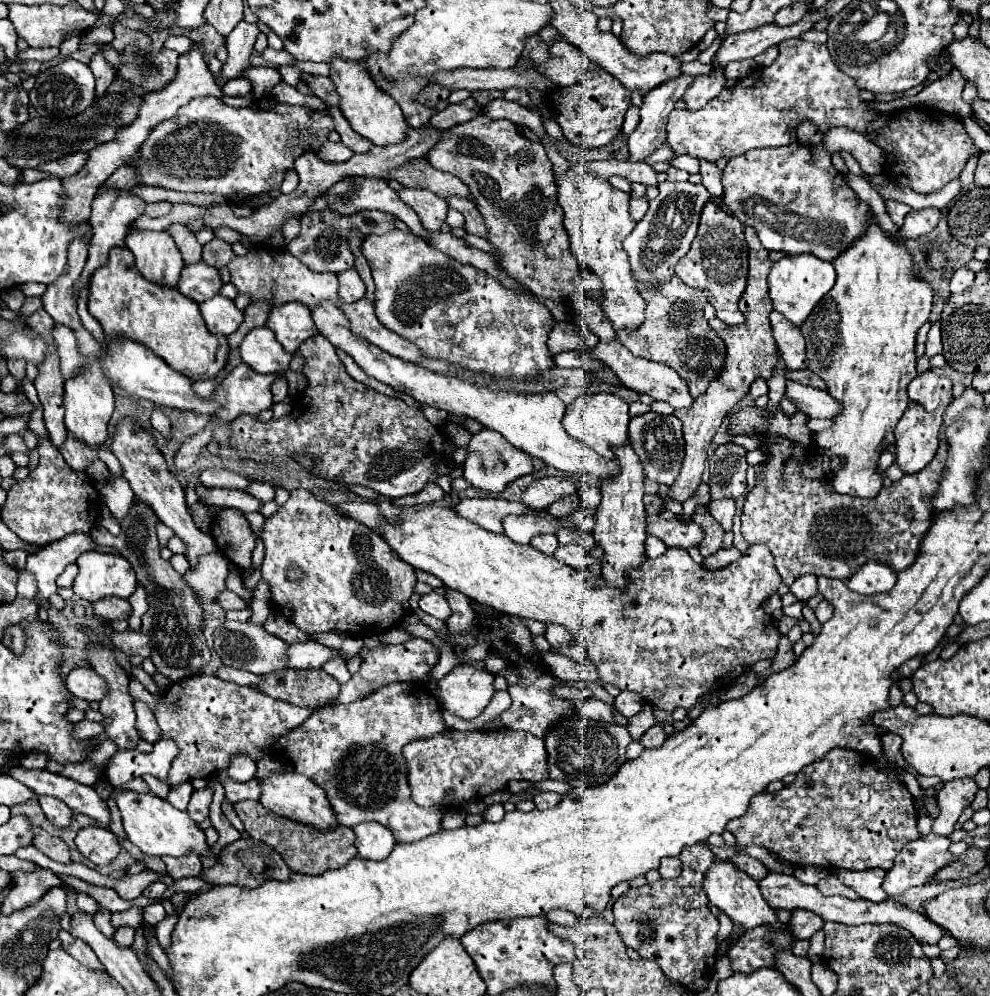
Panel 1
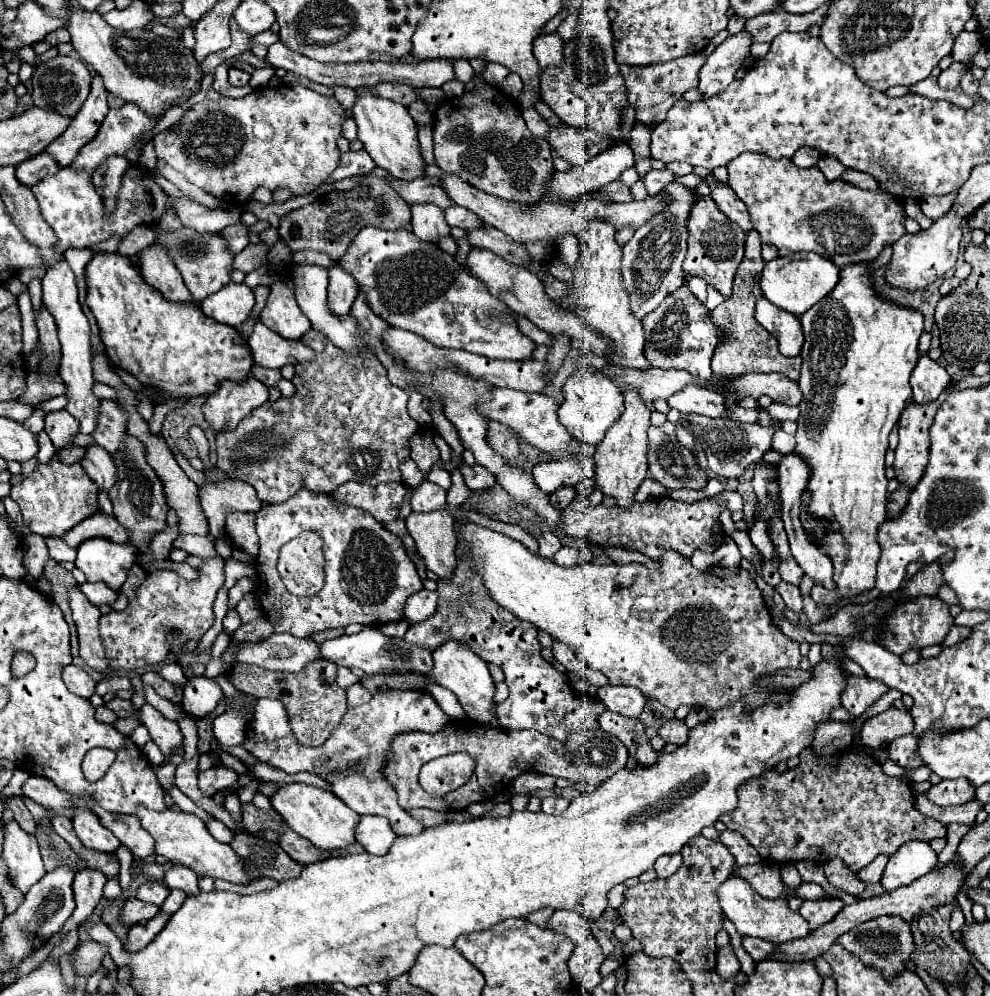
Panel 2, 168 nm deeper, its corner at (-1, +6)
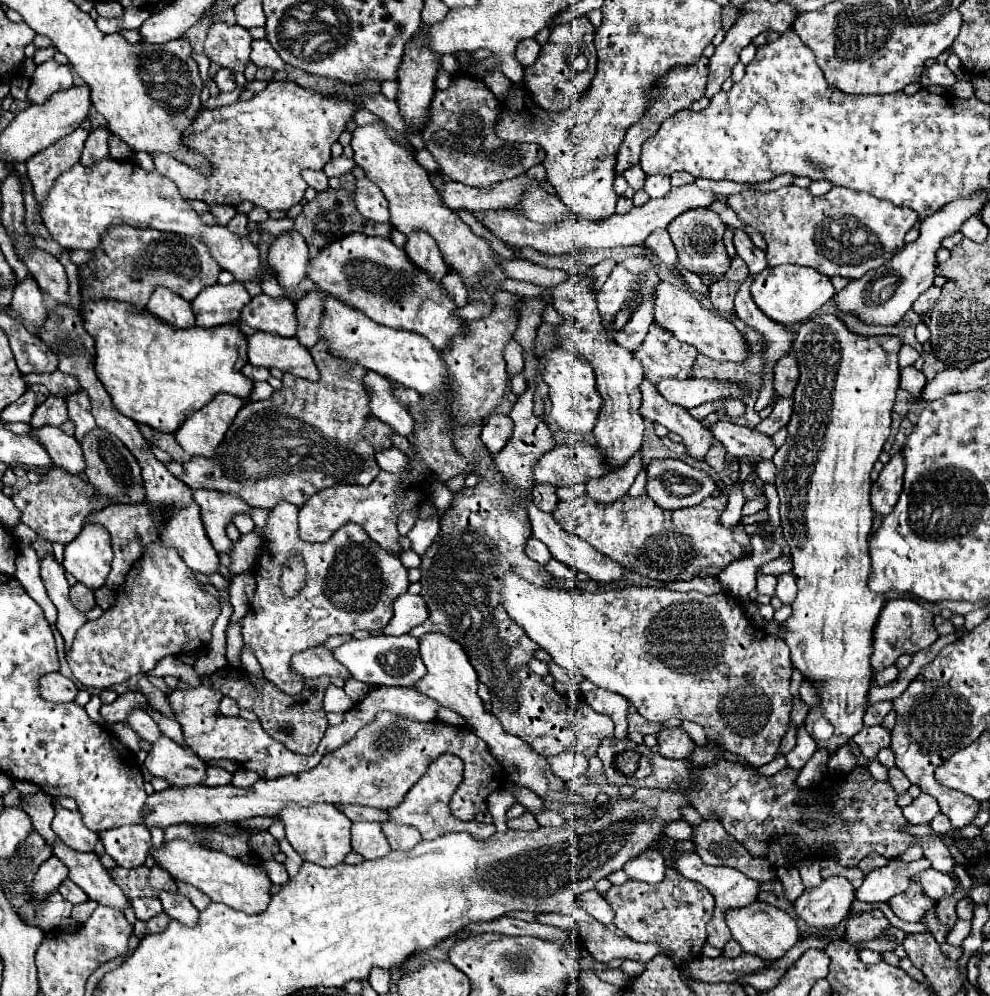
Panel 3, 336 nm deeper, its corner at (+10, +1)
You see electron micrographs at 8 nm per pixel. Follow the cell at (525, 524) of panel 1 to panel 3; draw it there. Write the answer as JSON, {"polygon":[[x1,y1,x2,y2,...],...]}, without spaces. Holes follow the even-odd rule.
{"polygon":[[580,495,574,501,560,501,552,515,568,533,588,541,596,551,620,563,624,569,638,571,656,581,688,581,698,575,714,577,730,561,740,559,746,549,752,549,742,525,734,531,720,525,726,503,726,495,714,495,700,505,666,511,652,503,650,497,634,499,624,495,614,503,598,503]]}

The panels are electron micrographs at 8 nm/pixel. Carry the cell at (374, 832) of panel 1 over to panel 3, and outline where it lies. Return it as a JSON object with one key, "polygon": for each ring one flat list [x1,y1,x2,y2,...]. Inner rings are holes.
{"polygon":[[352,823,352,849,364,859,378,859,390,853,380,823]]}

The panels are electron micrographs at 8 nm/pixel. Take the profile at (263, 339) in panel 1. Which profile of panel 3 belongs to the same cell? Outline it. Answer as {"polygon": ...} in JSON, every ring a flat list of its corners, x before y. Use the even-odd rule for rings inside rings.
{"polygon":[[256,331,248,337,248,359,254,367,278,367,284,373,304,377,308,381,318,381,318,369,306,347,298,343,296,337,280,337]]}

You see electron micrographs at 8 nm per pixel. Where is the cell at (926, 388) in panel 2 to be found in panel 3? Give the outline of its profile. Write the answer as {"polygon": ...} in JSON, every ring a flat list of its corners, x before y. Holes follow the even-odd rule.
{"polygon":[[904,367,900,371,900,387,906,389,912,395,914,403,918,403,918,401,922,401,922,391,926,387,926,377,916,367]]}

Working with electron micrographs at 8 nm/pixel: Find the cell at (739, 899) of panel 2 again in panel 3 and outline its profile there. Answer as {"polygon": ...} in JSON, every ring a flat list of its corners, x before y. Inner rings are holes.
{"polygon":[[756,901,746,907,738,907,738,909,734,907,732,911,726,911,726,925,732,937,742,945,746,953,756,953,766,961,780,959,792,945,796,945,800,935,796,921,786,911,764,901]]}

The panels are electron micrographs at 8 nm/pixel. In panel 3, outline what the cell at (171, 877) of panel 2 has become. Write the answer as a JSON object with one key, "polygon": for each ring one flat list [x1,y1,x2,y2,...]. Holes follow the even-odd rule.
{"polygon":[[162,891,160,901,162,901,162,907,164,907,164,913,168,913,172,919,176,919,176,921,180,921,188,927,194,927,198,923,198,909,180,891,178,893]]}

